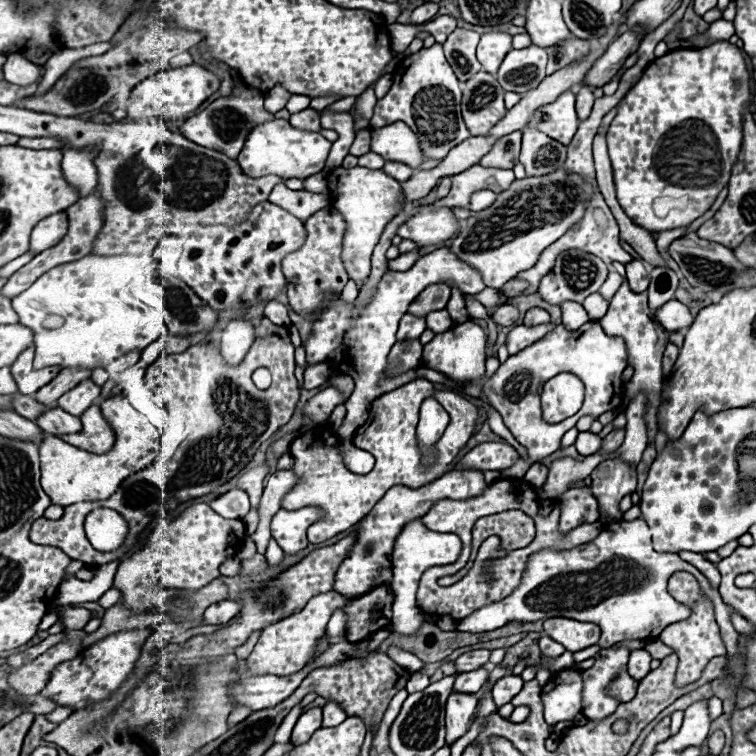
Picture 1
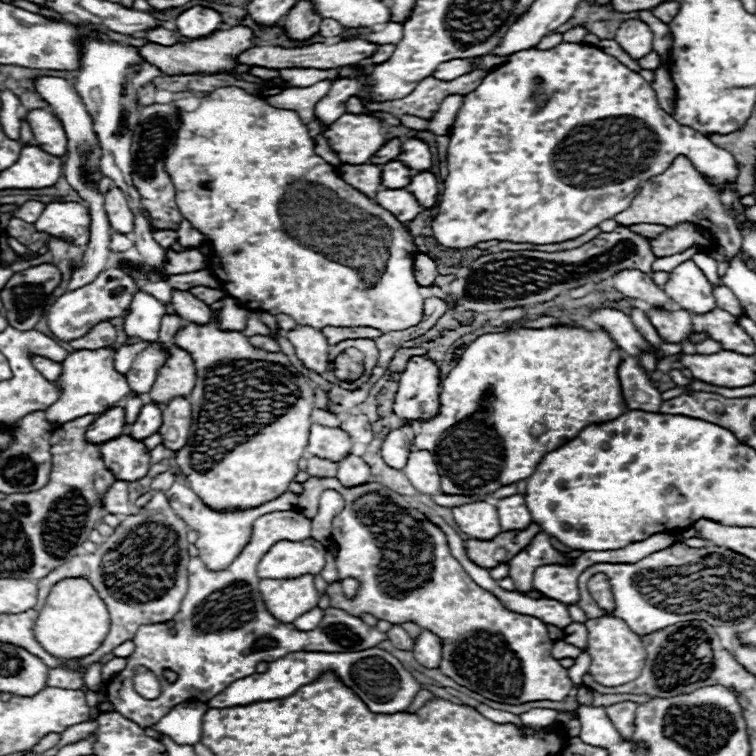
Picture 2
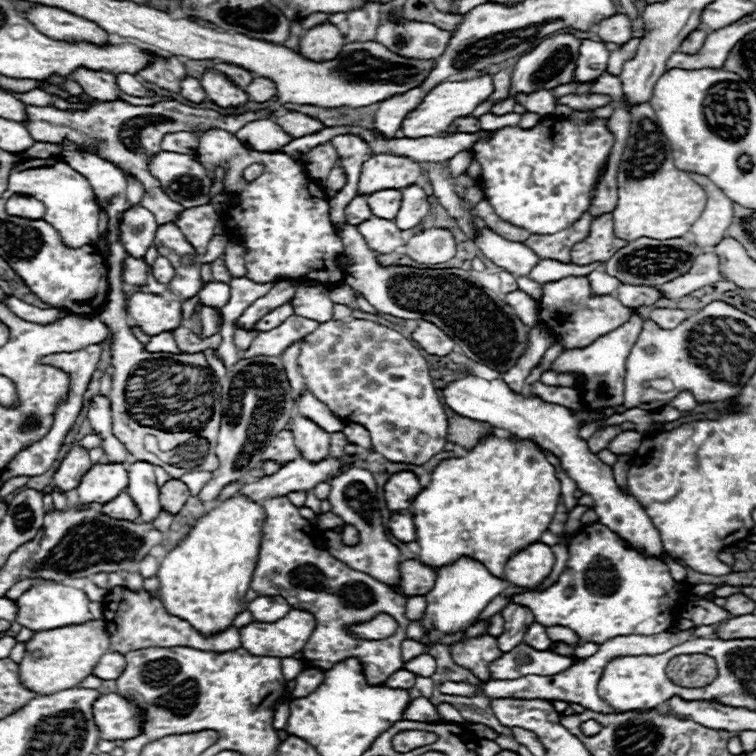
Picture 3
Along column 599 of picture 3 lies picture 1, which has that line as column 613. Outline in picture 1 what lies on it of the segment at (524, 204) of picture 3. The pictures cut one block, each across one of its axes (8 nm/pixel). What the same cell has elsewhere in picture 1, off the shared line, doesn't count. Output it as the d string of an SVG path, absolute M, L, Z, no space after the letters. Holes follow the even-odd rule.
M726 40L698 50L676 48L650 62L638 84L618 104L618 114L606 134L616 198L626 216L636 220L644 230L658 234L688 226L710 210L720 190L728 186L734 162L738 162L742 144L742 112L748 108L752 108L750 72L742 50ZM736 80L740 80L740 88L734 86ZM702 124L708 130L702 130ZM670 200L676 200L674 206L678 208L670 208Z

